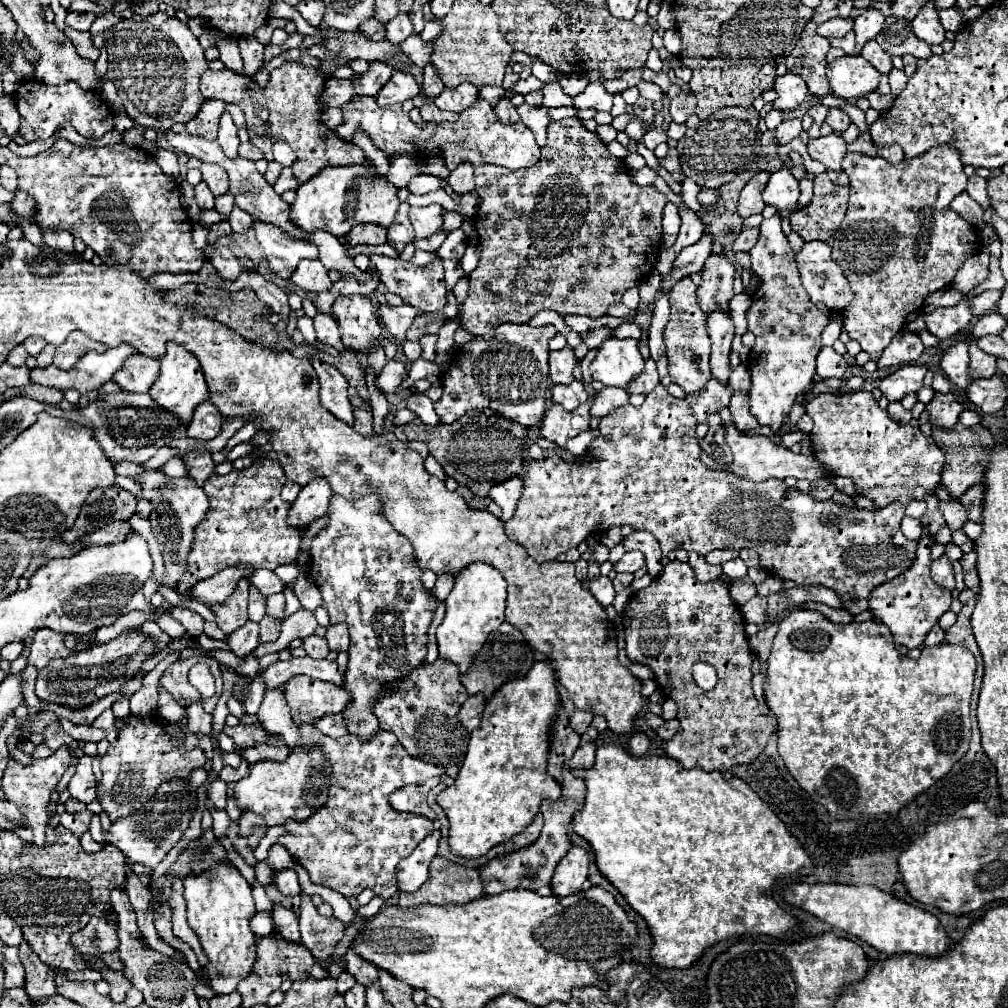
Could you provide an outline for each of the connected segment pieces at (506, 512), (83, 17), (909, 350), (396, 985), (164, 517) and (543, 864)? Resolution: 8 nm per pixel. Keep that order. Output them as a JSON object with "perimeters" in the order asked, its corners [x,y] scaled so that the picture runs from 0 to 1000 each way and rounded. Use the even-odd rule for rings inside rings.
{"perimeters":[[[[506,473],[500,479],[494,479],[492,483],[486,485],[486,495],[492,497],[498,505],[498,513],[500,517],[504,517],[510,507],[512,507],[512,499],[516,495],[516,487],[518,487],[518,475],[516,473]]],[[[67,11],[67,17],[65,17],[65,25],[75,29],[75,31],[87,31],[91,21],[95,19],[93,13],[77,13],[77,11]]],[[[893,328],[885,340],[877,346],[875,354],[871,356],[871,364],[883,364],[883,362],[895,362],[895,360],[905,360],[907,356],[911,356],[917,348],[915,336],[911,334],[911,330],[903,330],[903,328]]],[[[375,963],[375,969],[377,969],[377,981],[381,983],[383,991],[387,991],[389,997],[391,997],[391,989],[409,989],[411,981],[405,979],[405,975],[397,971],[389,971],[389,967],[385,967],[383,963]]],[[[119,457],[113,461],[115,471],[123,471],[129,475],[141,475],[139,483],[141,483],[141,493],[147,495],[153,501],[153,507],[149,509],[149,519],[151,519],[151,527],[153,533],[157,535],[161,553],[163,553],[163,563],[165,563],[165,570],[163,570],[163,578],[169,582],[175,582],[175,578],[179,576],[183,564],[185,564],[185,553],[190,541],[190,529],[192,523],[202,515],[204,507],[206,507],[206,493],[202,491],[200,483],[194,483],[194,479],[190,479],[190,475],[187,473],[167,473],[163,467],[159,465],[143,465],[137,459],[128,457]]],[[[560,763],[558,773],[558,791],[552,795],[542,793],[538,797],[538,809],[540,809],[540,820],[532,836],[528,840],[520,840],[520,844],[510,844],[502,848],[498,854],[486,854],[484,858],[476,860],[476,872],[480,878],[480,888],[492,888],[504,882],[528,882],[534,884],[542,878],[546,878],[550,862],[554,854],[563,846],[567,840],[563,830],[563,818],[567,816],[569,807],[579,799],[579,775],[569,769],[569,763]]]]}

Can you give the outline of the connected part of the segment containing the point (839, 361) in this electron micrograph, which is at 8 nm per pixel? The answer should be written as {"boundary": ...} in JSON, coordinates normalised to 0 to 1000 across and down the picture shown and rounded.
{"boundary":[[[815,344],[812,352],[812,364],[810,370],[813,376],[821,374],[835,374],[839,368],[839,356],[837,352],[831,352],[825,344]]]}

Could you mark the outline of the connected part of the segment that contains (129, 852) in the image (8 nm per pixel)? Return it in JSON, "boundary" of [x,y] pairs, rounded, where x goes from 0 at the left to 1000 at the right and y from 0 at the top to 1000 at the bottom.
{"boundary":[[[188,771],[163,775],[147,797],[143,797],[137,805],[129,807],[125,813],[113,814],[111,820],[103,826],[103,834],[117,840],[129,854],[153,862],[188,820],[190,809],[194,807],[192,801],[194,785],[188,783]]]}

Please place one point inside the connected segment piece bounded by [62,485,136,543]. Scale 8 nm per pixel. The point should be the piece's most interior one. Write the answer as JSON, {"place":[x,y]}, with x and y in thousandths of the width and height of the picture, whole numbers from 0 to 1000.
{"place":[102,502]}

